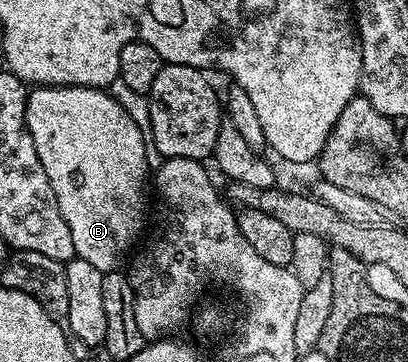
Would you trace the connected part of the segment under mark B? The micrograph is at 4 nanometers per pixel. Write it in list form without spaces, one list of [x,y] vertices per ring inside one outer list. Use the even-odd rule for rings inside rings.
[[[88,86],[35,87],[26,104],[26,124],[38,148],[38,160],[42,160],[42,168],[46,168],[46,180],[50,180],[50,188],[54,188],[58,212],[62,212],[62,220],[66,220],[66,228],[70,228],[76,257],[105,272],[121,269],[120,261],[133,253],[146,230],[144,189],[150,186],[150,159],[138,124],[126,116],[126,108],[122,108],[111,93],[91,90]]]

